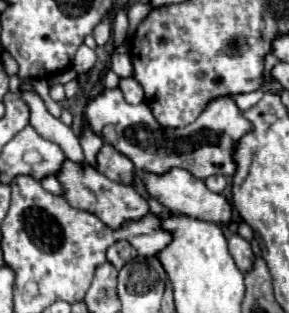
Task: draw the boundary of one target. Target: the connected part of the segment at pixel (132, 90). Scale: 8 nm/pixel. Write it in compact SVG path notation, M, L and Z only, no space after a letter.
M130 76L130 78L122 78L122 80L120 80L119 87L128 103L138 105L144 101L145 96L142 86L140 86L132 76Z

